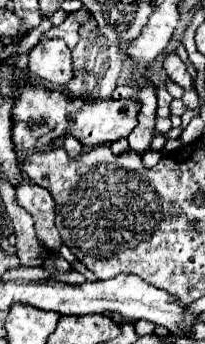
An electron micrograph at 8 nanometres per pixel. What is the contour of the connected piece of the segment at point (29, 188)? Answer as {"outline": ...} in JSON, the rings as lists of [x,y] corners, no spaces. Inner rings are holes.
{"outline":[[[24,181],[22,185],[16,187],[16,201],[34,217],[34,227],[40,243],[48,251],[56,253],[62,241],[54,225],[54,199],[48,195],[48,191],[34,183]]]}

